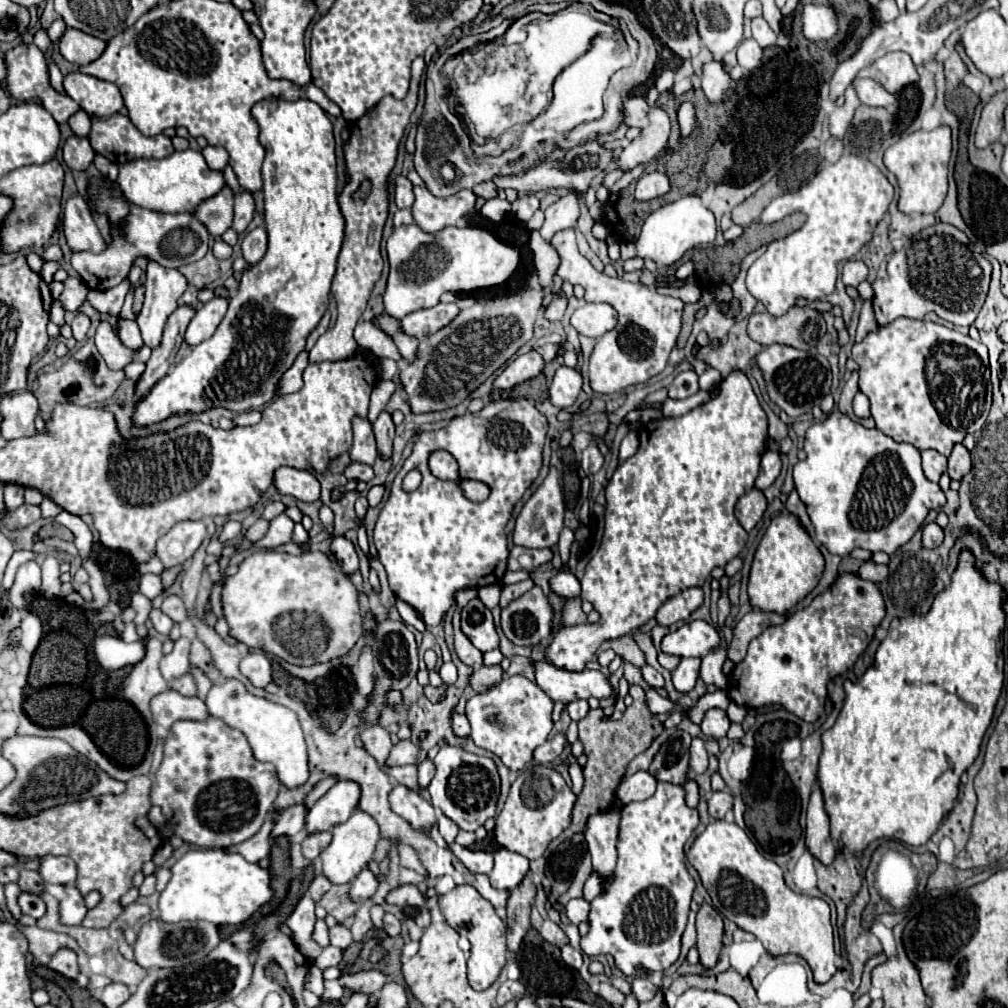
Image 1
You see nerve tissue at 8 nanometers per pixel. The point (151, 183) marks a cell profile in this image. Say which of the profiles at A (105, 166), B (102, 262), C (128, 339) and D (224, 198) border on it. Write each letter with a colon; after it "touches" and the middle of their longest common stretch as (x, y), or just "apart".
A: touches (117, 172)
B: touches (158, 210)
C: apart
D: touches (208, 198)

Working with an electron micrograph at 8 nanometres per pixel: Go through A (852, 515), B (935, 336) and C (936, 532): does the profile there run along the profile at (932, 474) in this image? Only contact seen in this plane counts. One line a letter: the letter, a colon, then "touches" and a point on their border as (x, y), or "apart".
A: touches (923, 470)
B: touches (935, 450)
C: apart

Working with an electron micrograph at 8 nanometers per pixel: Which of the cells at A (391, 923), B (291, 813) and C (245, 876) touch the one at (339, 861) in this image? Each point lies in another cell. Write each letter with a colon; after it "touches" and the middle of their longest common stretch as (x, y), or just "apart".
A: apart
B: apart
C: apart

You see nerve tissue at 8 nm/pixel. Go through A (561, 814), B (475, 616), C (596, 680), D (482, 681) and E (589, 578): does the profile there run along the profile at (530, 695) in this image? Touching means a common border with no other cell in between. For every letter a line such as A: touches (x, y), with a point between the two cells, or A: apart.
A: touches (525, 766)
B: apart
C: touches (544, 692)
D: touches (492, 687)
E: apart

